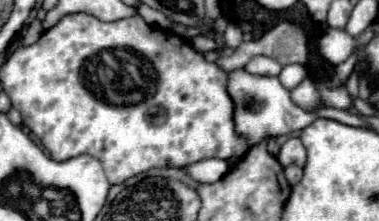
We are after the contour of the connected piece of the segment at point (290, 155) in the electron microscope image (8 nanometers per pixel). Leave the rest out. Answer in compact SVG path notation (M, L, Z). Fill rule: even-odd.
M292 136L288 138L282 148L280 148L280 154L278 154L278 162L282 166L290 166L290 164L298 164L298 166L304 166L306 164L306 148L304 144L300 142L300 138Z

